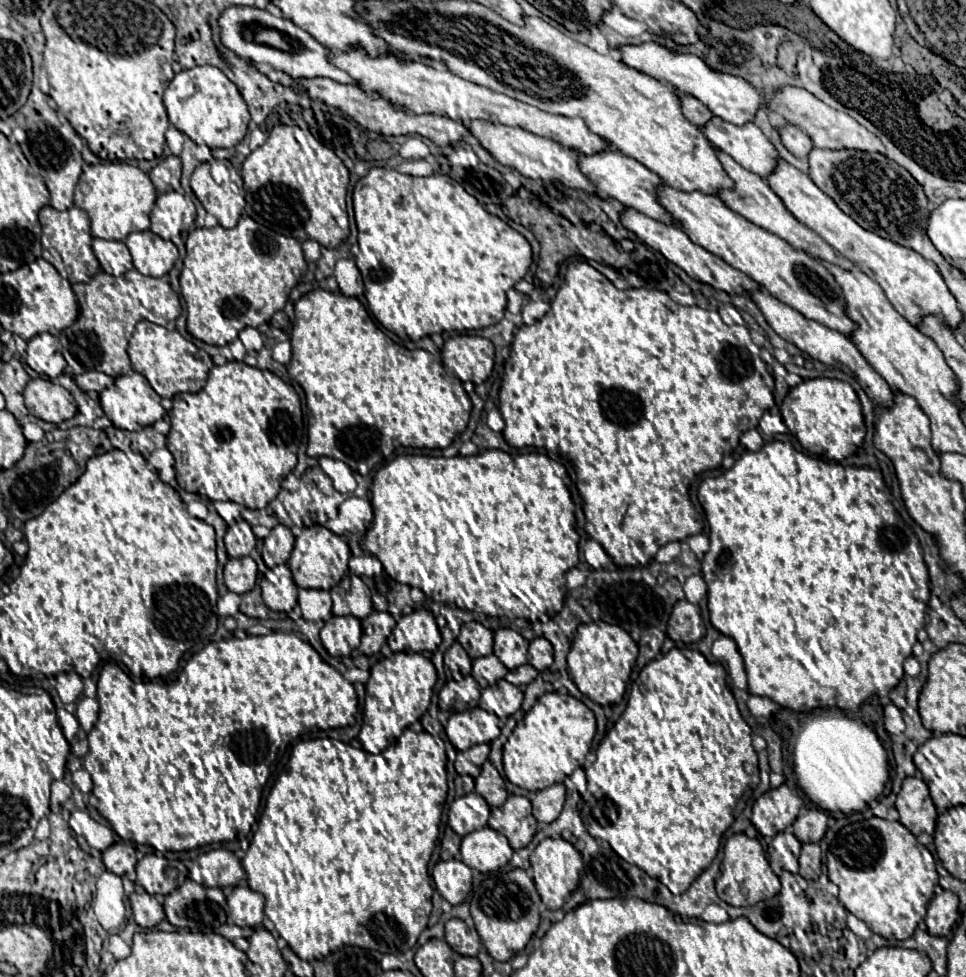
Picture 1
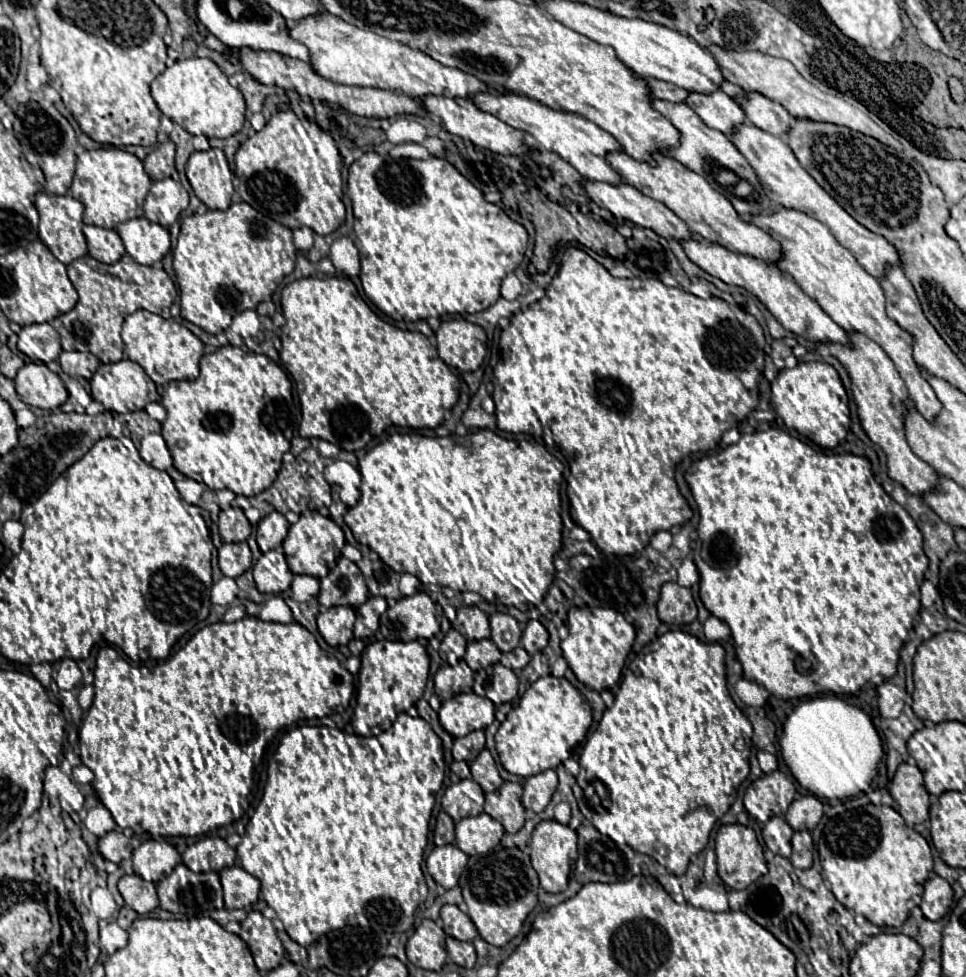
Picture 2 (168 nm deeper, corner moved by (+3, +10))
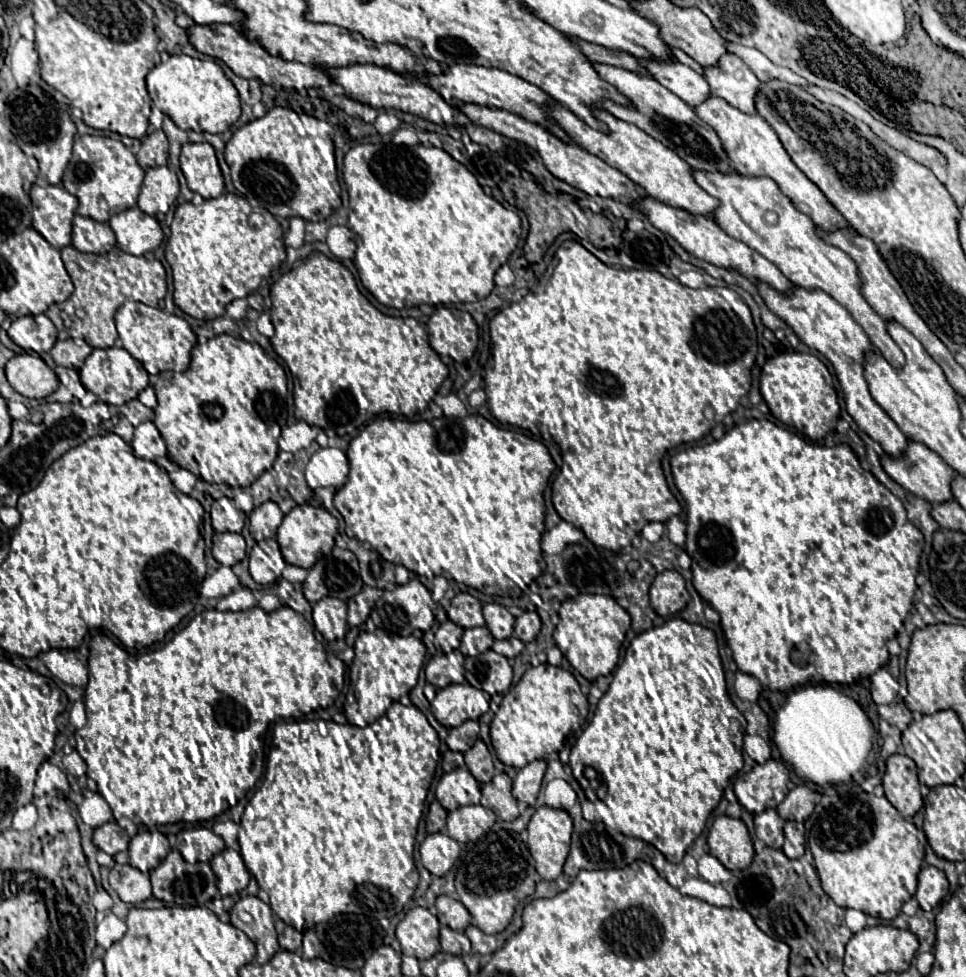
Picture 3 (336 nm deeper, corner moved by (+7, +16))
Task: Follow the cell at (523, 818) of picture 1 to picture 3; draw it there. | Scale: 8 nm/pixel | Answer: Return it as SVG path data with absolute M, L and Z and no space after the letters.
M503 772L493 776L493 780L481 788L480 804L491 808L501 820L515 820L519 816L517 800L511 794L511 784L513 780Z

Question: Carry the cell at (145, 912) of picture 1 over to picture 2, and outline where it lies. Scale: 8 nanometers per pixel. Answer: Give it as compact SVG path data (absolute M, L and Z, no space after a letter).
M123 876L119 880L119 892L129 908L133 908L137 914L149 914L155 906L159 906L155 884L145 882L141 876Z

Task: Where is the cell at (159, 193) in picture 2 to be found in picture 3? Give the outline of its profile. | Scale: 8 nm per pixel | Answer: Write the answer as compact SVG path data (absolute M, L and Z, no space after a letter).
M167 166L147 168L143 188L139 194L139 208L149 214L167 214L179 196L179 180L173 170Z

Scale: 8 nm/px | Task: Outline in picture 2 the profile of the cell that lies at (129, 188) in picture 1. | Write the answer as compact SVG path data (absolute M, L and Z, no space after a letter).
M97 148L85 150L77 156L77 170L71 184L71 196L85 206L85 224L117 228L125 220L143 216L143 200L149 192L149 186L151 178L145 174L143 164L135 154L129 154L119 148Z

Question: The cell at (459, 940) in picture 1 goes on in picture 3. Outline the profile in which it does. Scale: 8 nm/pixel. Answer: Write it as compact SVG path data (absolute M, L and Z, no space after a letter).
M437 896L435 908L437 908L437 918L443 926L449 926L459 932L471 926L471 914L459 900L451 896Z

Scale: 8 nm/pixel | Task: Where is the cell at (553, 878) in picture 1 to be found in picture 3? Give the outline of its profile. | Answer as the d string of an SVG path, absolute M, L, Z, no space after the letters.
M541 806L529 820L527 846L543 880L555 880L569 856L573 820L565 810Z

